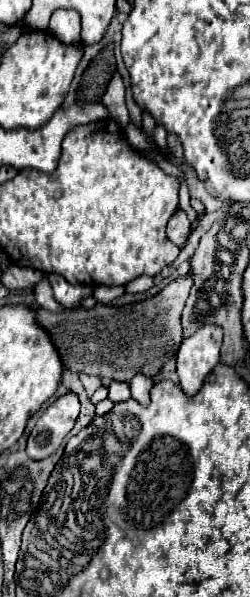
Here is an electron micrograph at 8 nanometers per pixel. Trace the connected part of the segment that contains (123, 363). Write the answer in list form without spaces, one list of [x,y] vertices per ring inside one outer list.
[[[187,274],[173,280],[157,296],[129,306],[97,304],[95,308],[49,312],[35,304],[35,320],[49,334],[67,370],[129,382],[137,372],[155,376],[167,360],[175,358],[181,344],[181,310],[191,286],[193,278]]]

